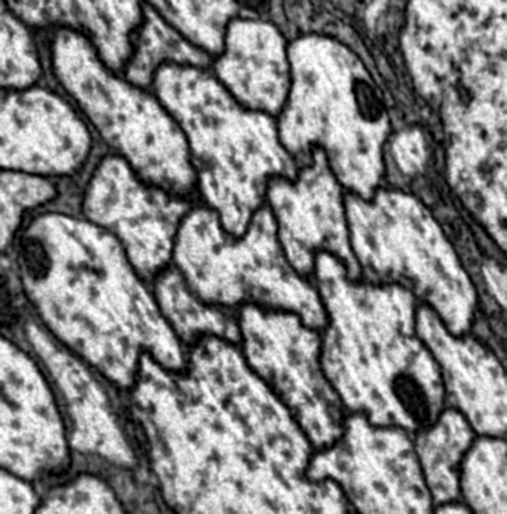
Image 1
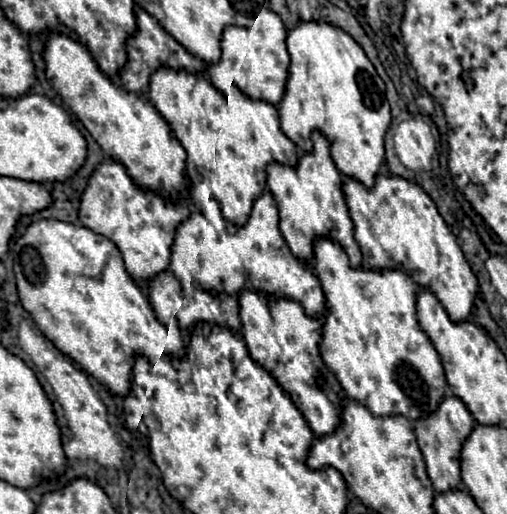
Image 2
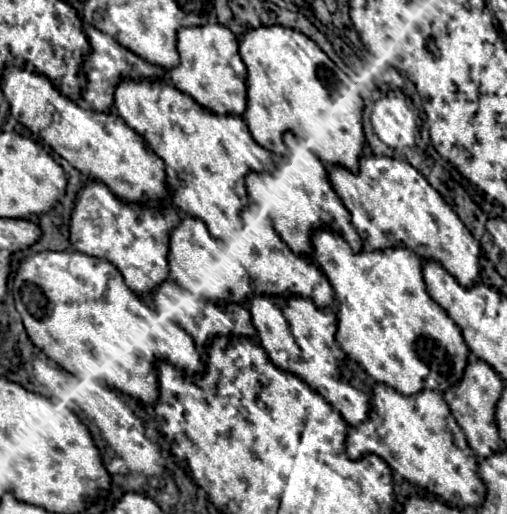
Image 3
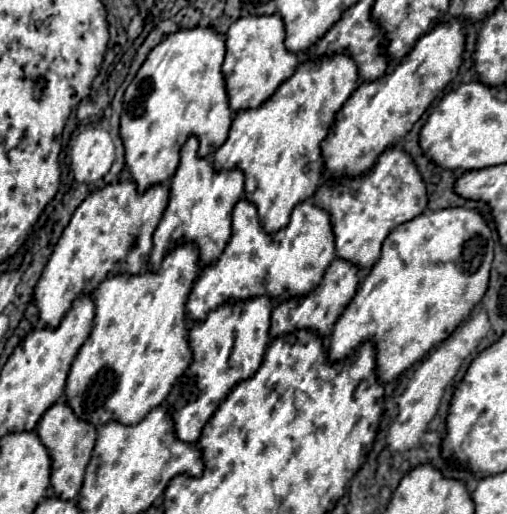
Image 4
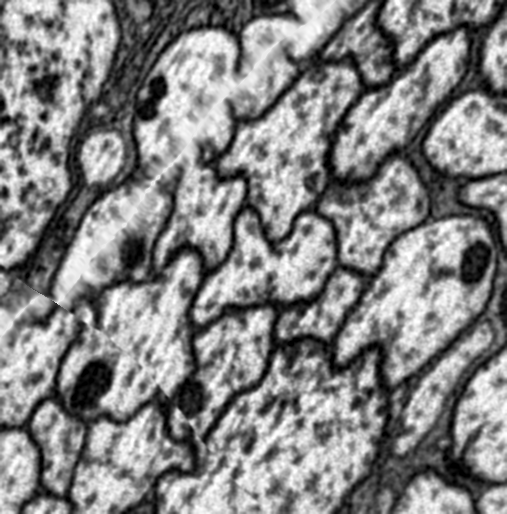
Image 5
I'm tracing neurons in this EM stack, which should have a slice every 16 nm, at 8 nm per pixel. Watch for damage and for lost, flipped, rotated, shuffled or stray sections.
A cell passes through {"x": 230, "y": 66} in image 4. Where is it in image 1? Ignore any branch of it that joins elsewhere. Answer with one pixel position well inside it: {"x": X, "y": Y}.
{"x": 255, "y": 69}

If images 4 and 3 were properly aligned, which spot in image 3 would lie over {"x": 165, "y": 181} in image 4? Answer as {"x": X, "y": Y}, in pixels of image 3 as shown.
{"x": 327, "y": 162}

